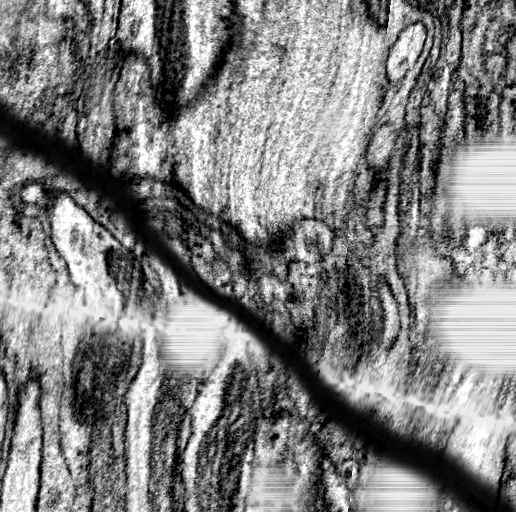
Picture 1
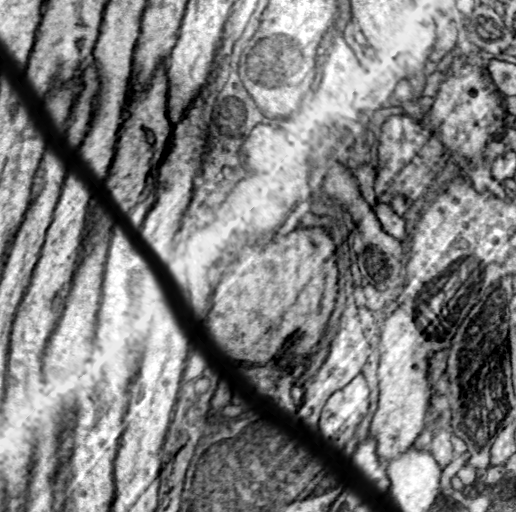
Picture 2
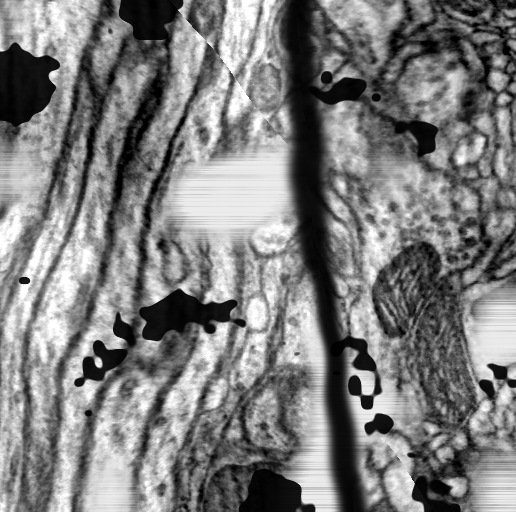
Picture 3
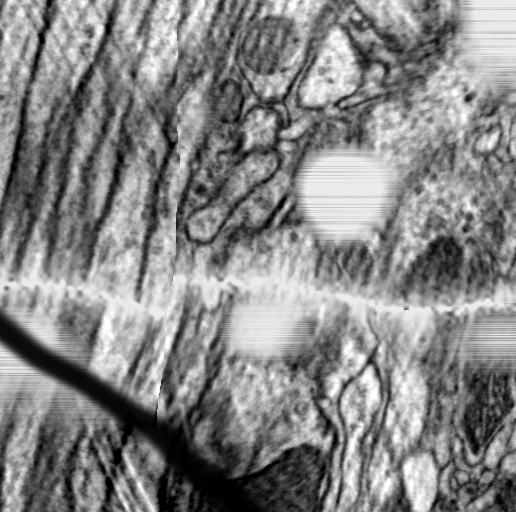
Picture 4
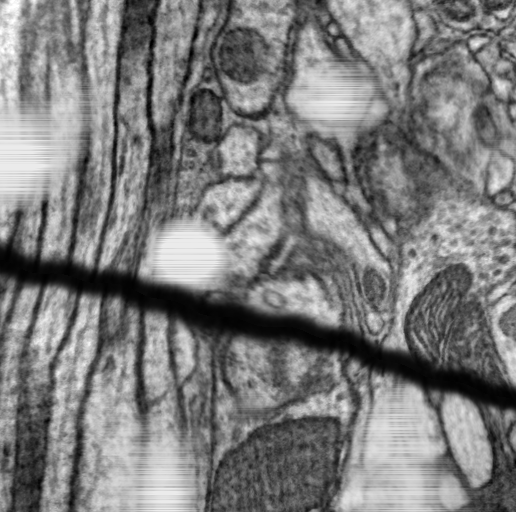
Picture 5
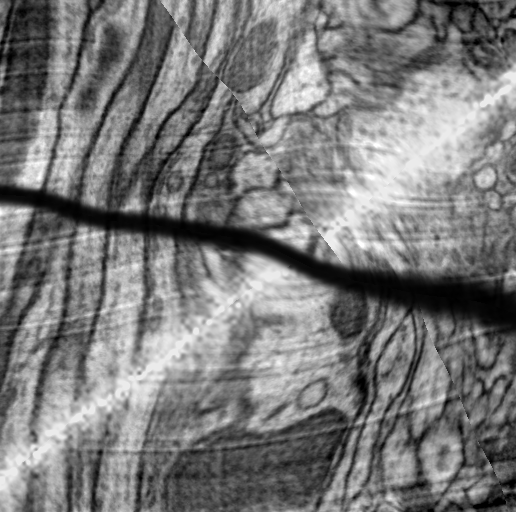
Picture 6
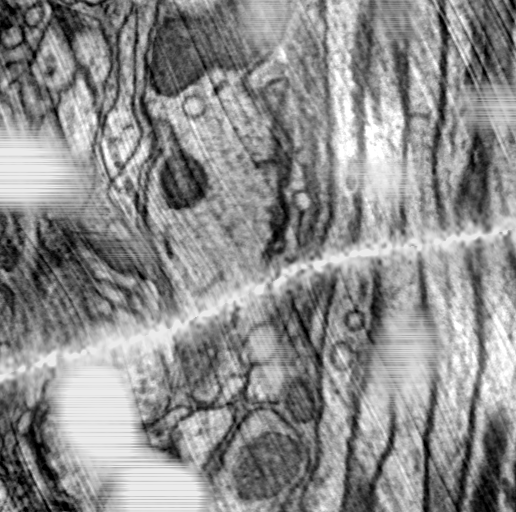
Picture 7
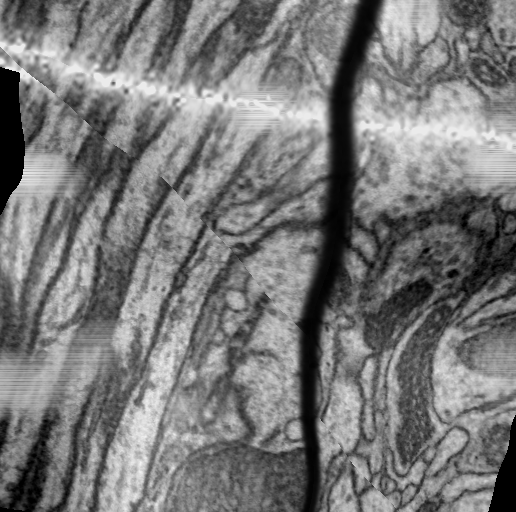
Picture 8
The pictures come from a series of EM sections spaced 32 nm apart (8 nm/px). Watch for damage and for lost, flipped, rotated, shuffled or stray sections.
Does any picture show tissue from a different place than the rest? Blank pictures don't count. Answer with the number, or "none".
1

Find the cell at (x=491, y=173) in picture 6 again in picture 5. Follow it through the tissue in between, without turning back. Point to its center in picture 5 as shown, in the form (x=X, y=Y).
(x=500, y=172)

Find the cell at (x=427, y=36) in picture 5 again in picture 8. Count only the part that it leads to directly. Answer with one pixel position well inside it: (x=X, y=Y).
(x=432, y=61)

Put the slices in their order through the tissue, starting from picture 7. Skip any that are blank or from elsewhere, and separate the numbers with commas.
7, 6, 8, 4, 2, 3, 5

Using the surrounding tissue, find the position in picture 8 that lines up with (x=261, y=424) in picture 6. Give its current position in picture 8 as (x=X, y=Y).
(x=260, y=444)

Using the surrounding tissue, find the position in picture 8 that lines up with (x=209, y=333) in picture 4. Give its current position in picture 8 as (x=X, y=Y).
(x=232, y=325)

